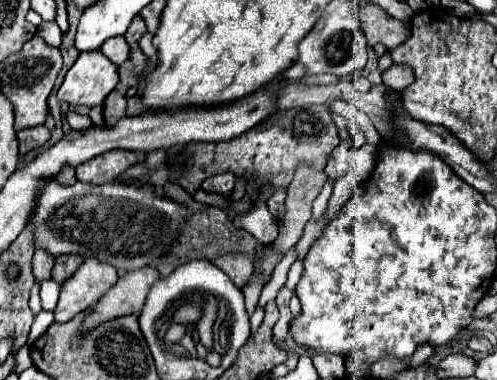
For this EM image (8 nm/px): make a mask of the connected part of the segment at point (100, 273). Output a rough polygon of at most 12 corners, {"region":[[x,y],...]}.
{"region":[[88,257],[62,285],[56,323],[86,311],[118,273]]}

